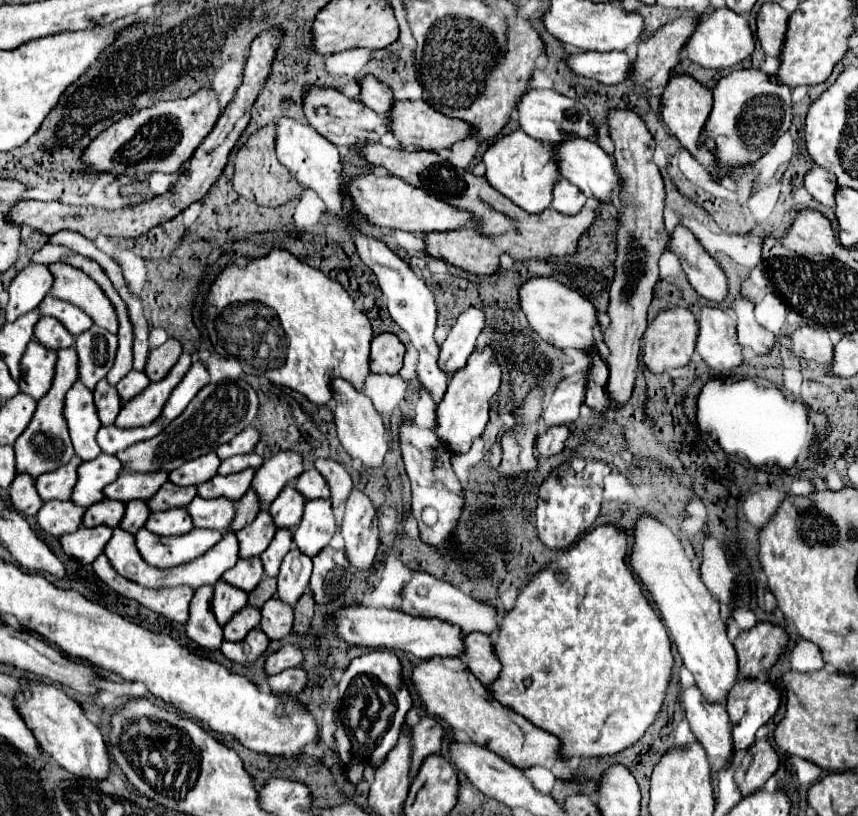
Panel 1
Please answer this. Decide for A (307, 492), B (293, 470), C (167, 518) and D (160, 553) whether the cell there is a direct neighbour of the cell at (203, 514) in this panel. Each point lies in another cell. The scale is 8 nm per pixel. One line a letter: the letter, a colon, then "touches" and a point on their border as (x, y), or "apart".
A: apart
B: apart
C: touches (189, 517)
D: touches (209, 528)

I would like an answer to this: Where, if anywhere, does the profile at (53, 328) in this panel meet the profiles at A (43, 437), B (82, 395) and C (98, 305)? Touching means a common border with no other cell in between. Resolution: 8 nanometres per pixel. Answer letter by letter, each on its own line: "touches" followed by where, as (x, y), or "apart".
A: touches (65, 348)
B: apart
C: apart

